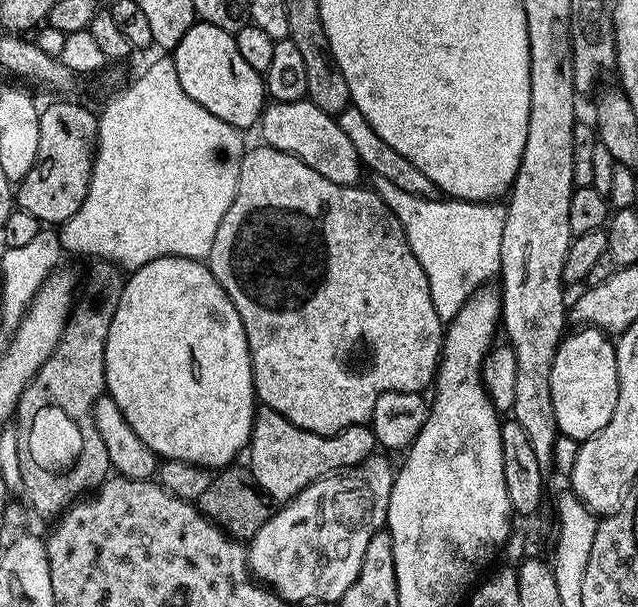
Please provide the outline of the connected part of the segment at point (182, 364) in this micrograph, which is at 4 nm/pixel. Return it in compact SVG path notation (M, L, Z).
M161 257L152 259L152 263L144 263L144 267L133 270L125 278L120 295L120 303L116 307L116 315L112 315L112 325L108 327L108 343L104 347L104 375L106 376L106 393L120 407L124 419L128 419L128 427L148 443L148 447L159 457L168 461L183 461L193 465L201 465L203 469L217 471L229 466L238 457L238 452L245 450L250 443L250 432L254 426L256 398L254 396L254 372L250 366L248 339L244 331L244 323L240 323L240 315L228 299L224 287L212 275L209 264L192 257Z

